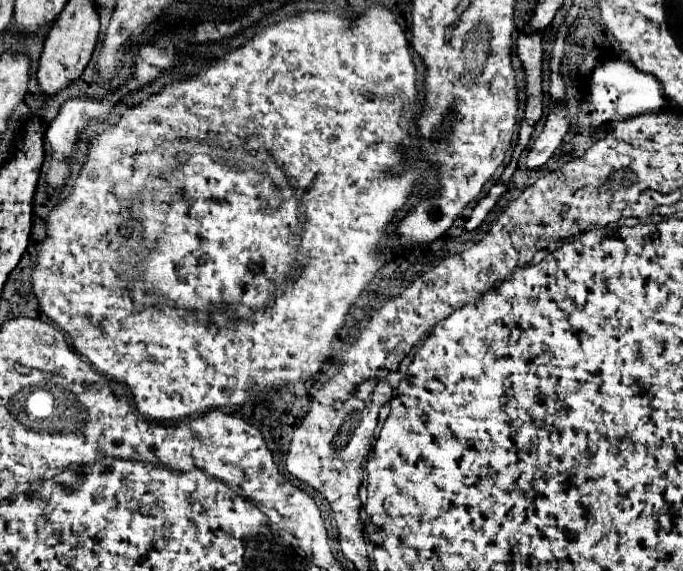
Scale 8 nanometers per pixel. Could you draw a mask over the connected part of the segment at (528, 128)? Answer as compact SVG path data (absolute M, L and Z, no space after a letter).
M543 30L521 34L517 54L527 72L525 118L519 126L519 146L527 146L535 122L543 116Z

